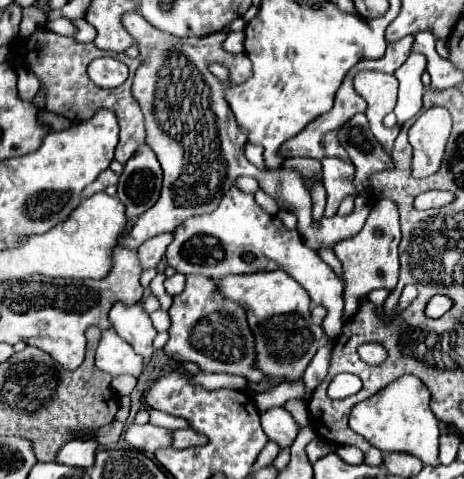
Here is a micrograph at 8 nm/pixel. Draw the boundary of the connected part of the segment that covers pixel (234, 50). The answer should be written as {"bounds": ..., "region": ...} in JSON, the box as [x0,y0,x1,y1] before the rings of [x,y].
{"bounds":[221,32,245,54],"region":[[[227,32],[227,38],[221,46],[229,54],[241,54],[243,52],[243,40],[245,40],[243,32]]]}

